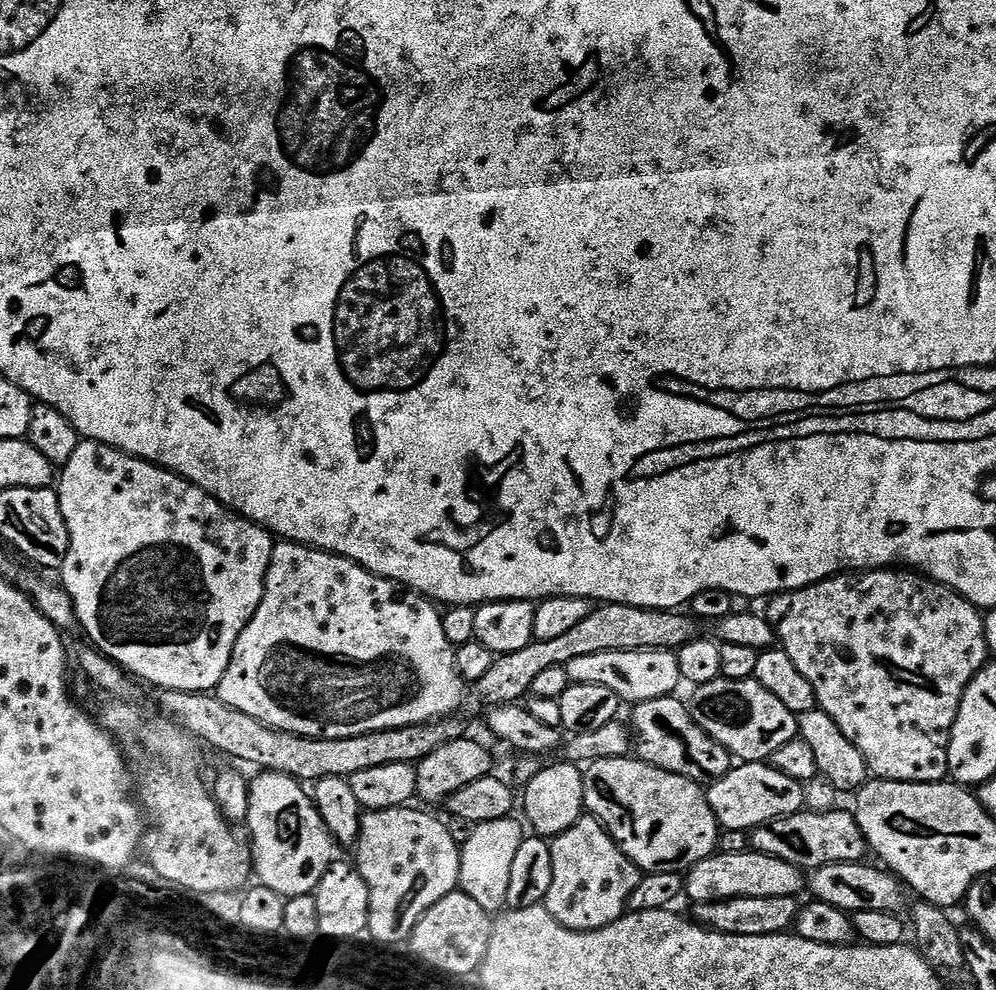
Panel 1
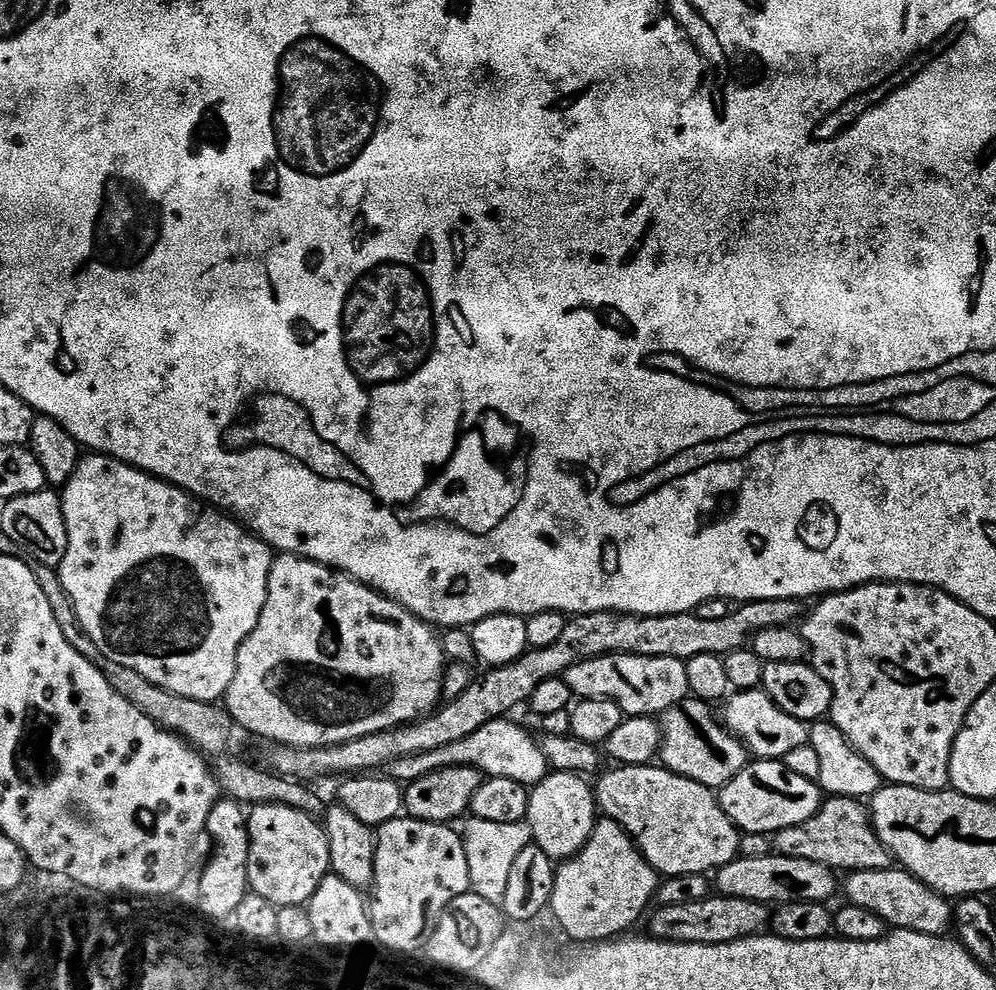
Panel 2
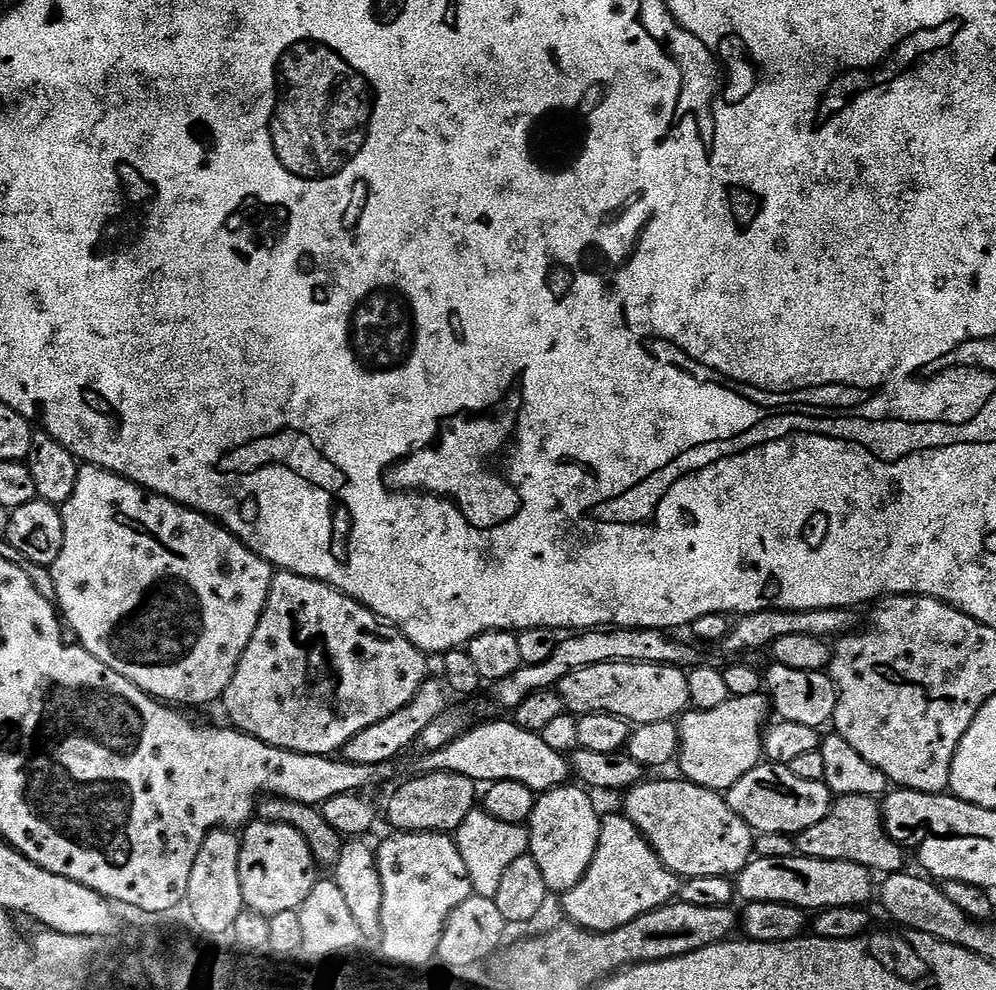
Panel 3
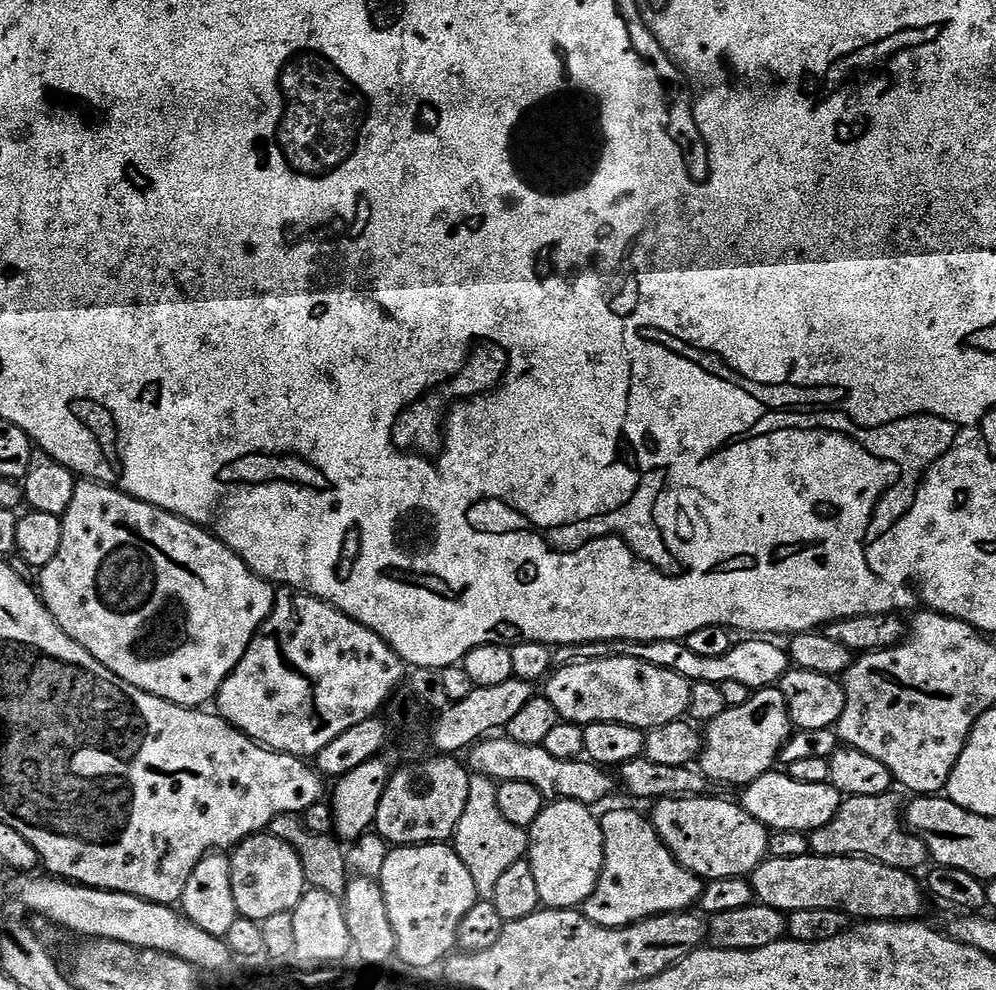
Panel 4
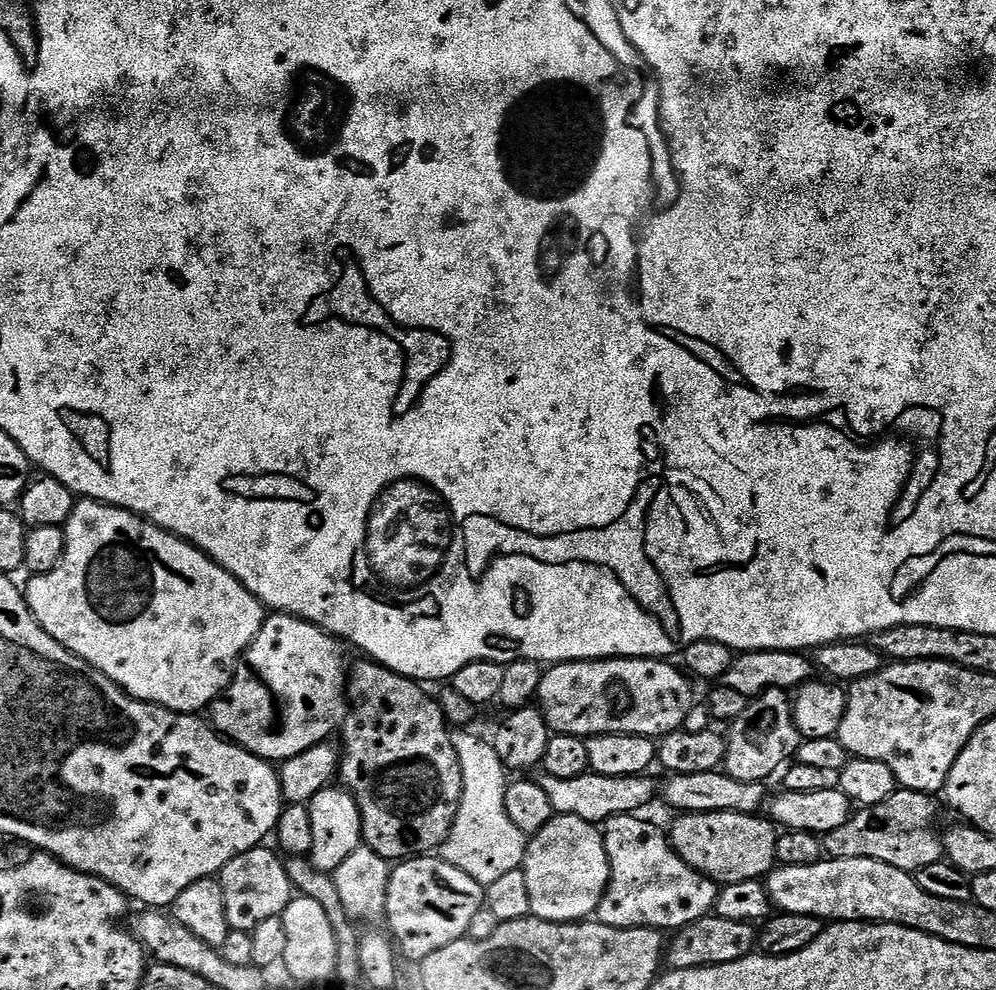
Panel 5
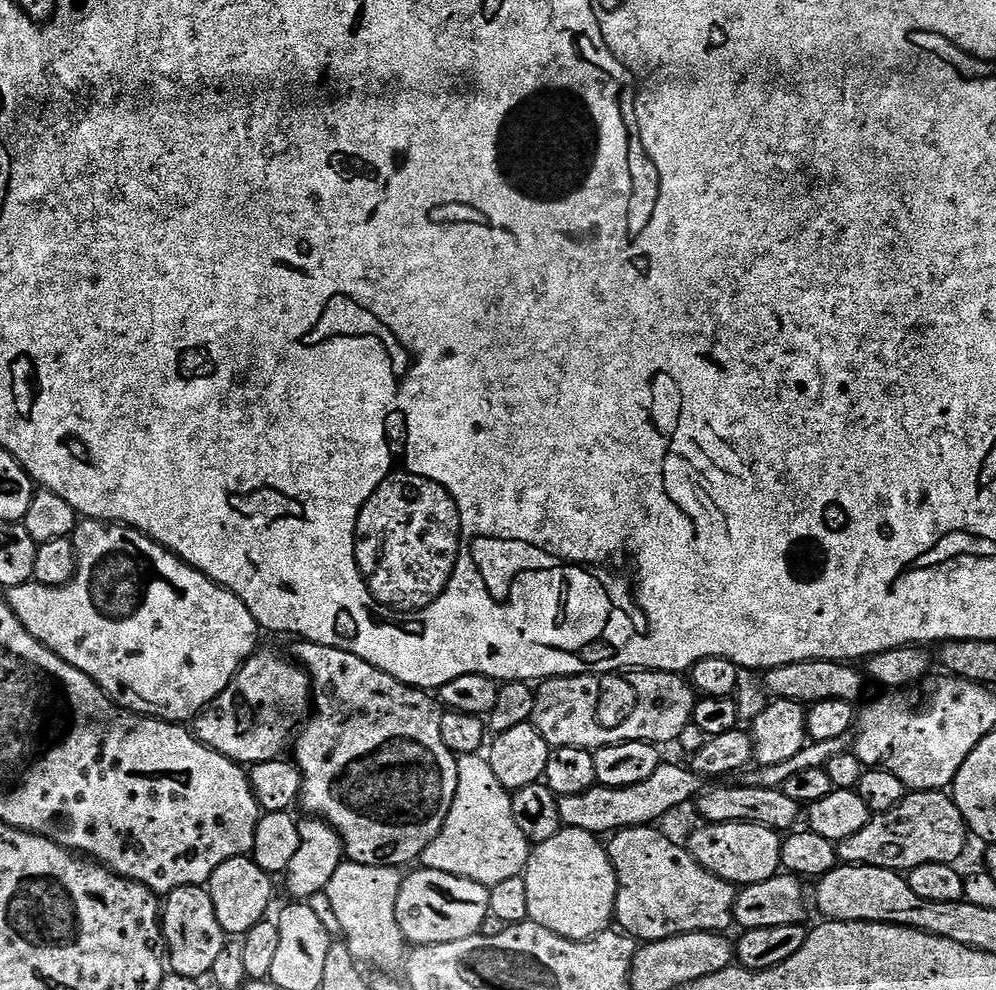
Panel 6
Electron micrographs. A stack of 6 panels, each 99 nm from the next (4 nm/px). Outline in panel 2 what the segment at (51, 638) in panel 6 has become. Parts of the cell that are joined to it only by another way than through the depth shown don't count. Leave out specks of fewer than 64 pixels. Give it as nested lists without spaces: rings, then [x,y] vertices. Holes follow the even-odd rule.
[[[88,454],[74,470],[70,482],[62,489],[64,517],[68,531],[66,558],[62,558],[59,566],[62,586],[66,586],[66,594],[80,619],[80,627],[92,639],[96,651],[103,654],[105,660],[118,662],[118,666],[126,666],[126,670],[134,670],[142,674],[154,686],[167,692],[178,694],[182,698],[194,698],[207,704],[219,701],[227,693],[230,682],[234,678],[238,650],[242,642],[258,626],[258,618],[266,606],[270,570],[274,559],[273,549],[262,542],[253,532],[249,532],[239,520],[223,513],[219,508],[211,507],[149,472],[135,468],[133,464],[124,464],[113,456]]]

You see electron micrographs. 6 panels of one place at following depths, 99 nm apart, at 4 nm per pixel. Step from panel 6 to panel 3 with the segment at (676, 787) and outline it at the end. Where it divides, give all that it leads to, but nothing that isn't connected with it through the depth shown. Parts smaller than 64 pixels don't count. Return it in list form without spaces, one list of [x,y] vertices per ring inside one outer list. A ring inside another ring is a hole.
[[[508,718],[480,722],[477,728],[469,727],[442,750],[425,752],[417,757],[415,771],[420,774],[453,772],[477,782],[522,782],[522,786],[530,786],[530,790],[537,794],[548,792],[551,788],[565,787],[570,780],[569,757],[565,753],[550,750],[550,746],[542,742],[539,732],[522,730]]]

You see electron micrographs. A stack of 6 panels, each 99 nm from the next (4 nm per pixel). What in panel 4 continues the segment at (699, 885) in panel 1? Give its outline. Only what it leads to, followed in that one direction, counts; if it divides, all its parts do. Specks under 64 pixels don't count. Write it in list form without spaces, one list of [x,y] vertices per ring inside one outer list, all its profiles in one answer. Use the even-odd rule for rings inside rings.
[[[799,856],[798,858],[766,858],[752,872],[753,897],[759,903],[789,913],[798,910],[838,910],[856,922],[916,922],[924,912],[925,889],[915,875],[867,860],[865,856]]]

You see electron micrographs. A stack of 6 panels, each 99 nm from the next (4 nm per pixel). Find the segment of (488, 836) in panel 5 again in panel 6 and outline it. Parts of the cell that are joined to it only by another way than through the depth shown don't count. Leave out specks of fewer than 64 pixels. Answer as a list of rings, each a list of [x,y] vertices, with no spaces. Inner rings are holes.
[[[483,755],[459,757],[456,765],[458,790],[454,794],[450,814],[446,814],[442,830],[438,830],[434,842],[426,846],[419,863],[430,870],[442,870],[485,886],[521,875],[528,865],[530,845],[514,823],[512,797],[508,789],[498,782]]]

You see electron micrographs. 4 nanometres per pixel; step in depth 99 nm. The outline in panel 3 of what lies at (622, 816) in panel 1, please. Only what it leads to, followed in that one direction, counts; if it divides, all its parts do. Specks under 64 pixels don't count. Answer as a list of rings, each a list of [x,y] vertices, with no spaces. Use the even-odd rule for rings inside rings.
[[[683,778],[676,780],[645,779],[633,788],[629,788],[623,797],[623,815],[638,831],[648,839],[648,844],[658,854],[658,858],[672,872],[681,878],[694,876],[726,876],[739,877],[740,872],[754,856],[754,830],[734,810],[730,810],[727,799],[714,790],[706,790],[702,786],[692,784]]]

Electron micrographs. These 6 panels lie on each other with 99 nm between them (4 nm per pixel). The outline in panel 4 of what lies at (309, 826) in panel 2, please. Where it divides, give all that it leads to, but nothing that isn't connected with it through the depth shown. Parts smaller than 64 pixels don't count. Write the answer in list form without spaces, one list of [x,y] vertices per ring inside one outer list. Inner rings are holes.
[[[270,834],[248,836],[241,844],[236,845],[230,859],[230,886],[234,886],[234,906],[241,917],[263,922],[274,914],[292,913],[296,909],[305,894],[306,885],[302,864],[298,862],[291,844]]]

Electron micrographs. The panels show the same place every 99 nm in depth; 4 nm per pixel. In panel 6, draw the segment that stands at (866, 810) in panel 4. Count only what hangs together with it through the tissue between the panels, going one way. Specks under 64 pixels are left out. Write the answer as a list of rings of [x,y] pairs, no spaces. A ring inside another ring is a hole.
[[[909,791],[898,806],[875,813],[858,834],[839,841],[838,856],[845,864],[865,864],[889,868],[892,872],[907,874],[927,864],[957,863],[970,841],[968,824],[962,818],[956,801],[947,791]]]

